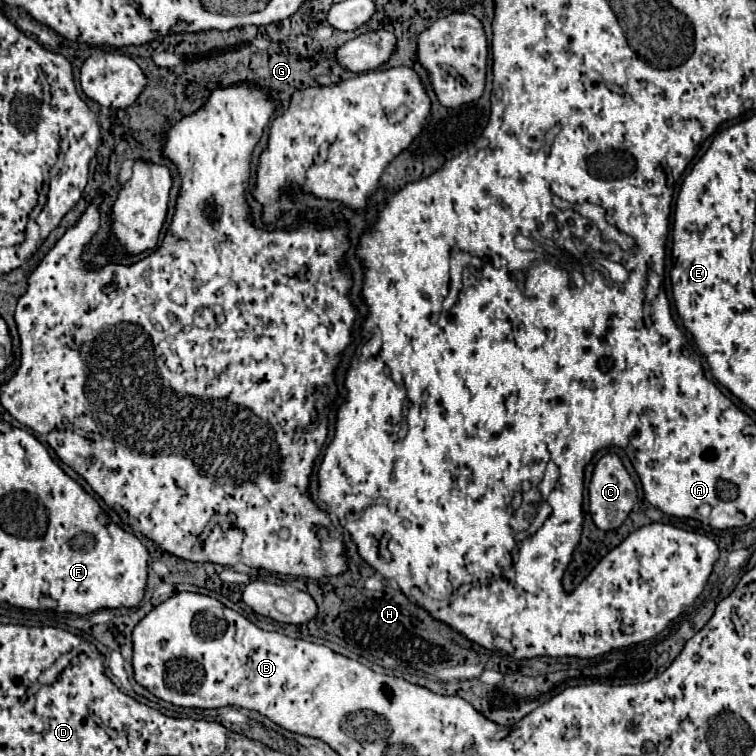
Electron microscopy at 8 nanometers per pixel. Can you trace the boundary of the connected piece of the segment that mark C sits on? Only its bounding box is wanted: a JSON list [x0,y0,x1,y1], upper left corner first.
[588,453,638,531]

